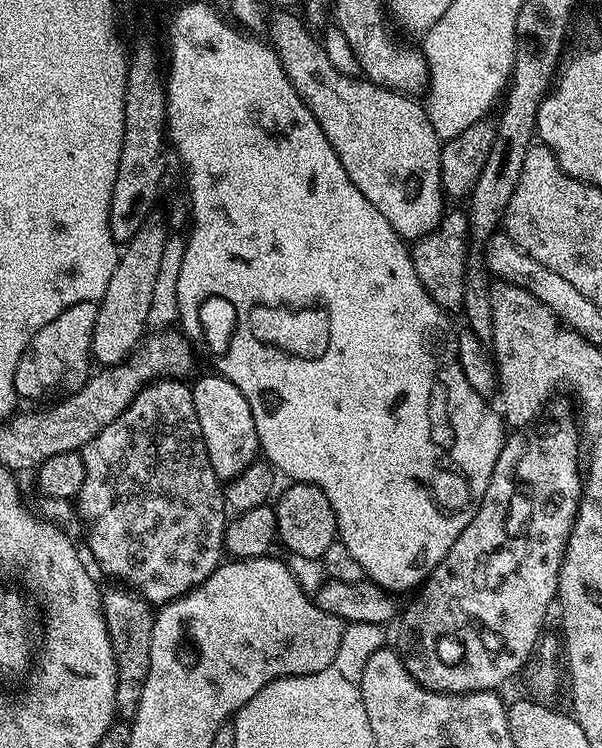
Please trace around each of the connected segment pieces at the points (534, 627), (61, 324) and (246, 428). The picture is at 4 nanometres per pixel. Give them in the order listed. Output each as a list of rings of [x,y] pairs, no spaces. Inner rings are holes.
[[[575,419],[564,420],[561,424],[540,424],[535,426],[529,426],[523,430],[516,430],[511,433],[505,439],[502,450],[498,454],[498,462],[494,466],[494,474],[490,474],[490,486],[486,486],[486,494],[482,498],[482,502],[478,506],[478,510],[474,514],[474,518],[470,518],[470,522],[466,526],[466,530],[462,530],[462,534],[458,534],[458,538],[454,542],[454,546],[450,546],[450,550],[446,554],[446,558],[442,558],[442,562],[438,562],[438,566],[430,575],[428,579],[420,585],[418,591],[415,593],[416,601],[409,606],[408,609],[403,609],[402,615],[399,617],[398,625],[400,624],[400,644],[398,643],[398,651],[400,657],[404,660],[404,668],[409,672],[414,679],[416,679],[423,688],[428,688],[432,692],[491,692],[499,689],[499,684],[504,684],[520,667],[529,663],[528,655],[537,651],[538,645],[536,643],[540,640],[540,631],[544,628],[544,619],[548,616],[548,607],[553,607],[556,600],[556,591],[558,590],[558,574],[560,573],[560,567],[562,566],[562,558],[564,557],[564,551],[566,550],[566,542],[570,538],[570,530],[574,526],[576,521],[576,512],[580,508],[580,493],[582,491],[582,436],[578,431],[578,424]]]
[[[78,302],[78,306],[70,306],[70,310],[62,310],[54,322],[46,322],[38,334],[26,346],[22,358],[18,362],[18,370],[14,370],[14,390],[21,401],[40,400],[43,396],[56,396],[76,392],[87,382],[90,369],[93,367],[92,335],[94,334],[94,318],[98,318],[98,307],[90,302]]]
[[[213,374],[204,376],[191,385],[194,410],[198,414],[198,426],[206,442],[206,454],[214,474],[222,482],[233,480],[246,466],[257,459],[260,452],[258,430],[254,426],[254,414],[250,414],[250,402],[242,398],[242,390],[226,377]]]

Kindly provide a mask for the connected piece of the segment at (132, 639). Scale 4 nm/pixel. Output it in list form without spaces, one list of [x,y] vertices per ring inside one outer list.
[[[114,584],[111,586],[112,586],[112,588],[110,588],[110,589],[106,588],[101,593],[101,604],[103,606],[104,618],[106,620],[107,633],[110,634],[111,649],[114,650],[115,668],[116,668],[116,688],[115,688],[116,711],[117,711],[117,715],[123,721],[130,722],[133,719],[133,717],[136,716],[138,702],[141,701],[142,687],[145,685],[146,675],[149,673],[151,639],[153,637],[153,622],[155,620],[155,617],[154,617],[153,609],[151,608],[151,605],[148,603],[148,601],[142,599],[139,595],[137,595],[135,592],[133,592],[132,589],[130,589],[126,586],[118,585],[118,584]]]

